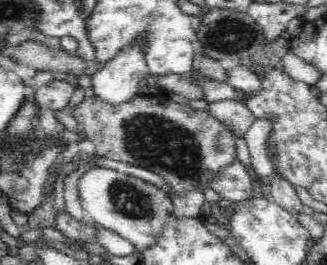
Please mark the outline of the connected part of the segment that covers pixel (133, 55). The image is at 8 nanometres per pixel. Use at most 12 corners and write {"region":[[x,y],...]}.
{"region":[[125,46],[93,74],[101,101],[136,96],[149,74],[140,46]]}

